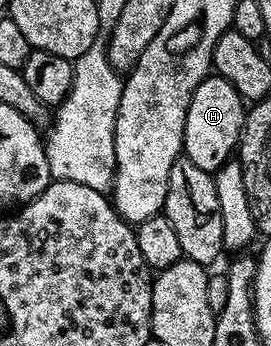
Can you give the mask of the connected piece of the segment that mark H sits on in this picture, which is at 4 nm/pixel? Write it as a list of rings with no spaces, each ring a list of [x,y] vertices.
[[[208,74],[193,90],[193,98],[189,102],[189,114],[185,114],[185,134],[183,135],[182,155],[193,162],[201,170],[214,174],[225,163],[232,159],[233,153],[238,149],[239,136],[243,132],[243,117],[245,115],[245,101],[232,84],[218,74]]]

